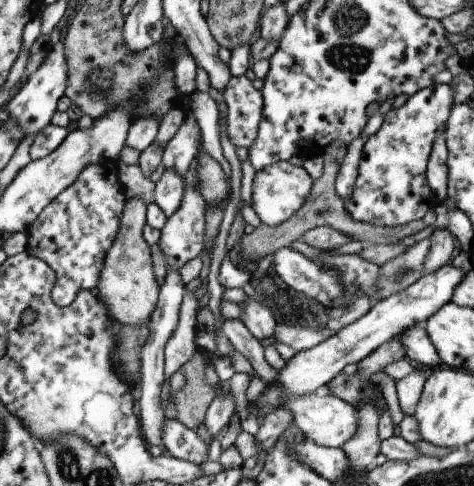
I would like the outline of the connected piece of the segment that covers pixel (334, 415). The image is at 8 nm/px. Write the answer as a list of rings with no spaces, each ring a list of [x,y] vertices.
[[[330,393],[323,397],[315,394],[287,396],[287,402],[283,404],[283,408],[293,412],[295,423],[299,425],[299,430],[305,434],[307,439],[322,447],[341,447],[357,430],[357,409],[353,404],[347,403]]]

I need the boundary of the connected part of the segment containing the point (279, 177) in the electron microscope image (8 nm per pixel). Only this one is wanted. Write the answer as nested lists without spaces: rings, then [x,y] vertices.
[[[279,161],[270,167],[256,172],[252,185],[252,208],[261,222],[269,226],[279,226],[292,216],[295,216],[310,196],[313,180],[309,178],[307,170],[287,161]]]

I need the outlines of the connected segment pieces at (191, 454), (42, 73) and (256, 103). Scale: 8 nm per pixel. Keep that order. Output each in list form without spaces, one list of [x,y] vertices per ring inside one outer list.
[[[166,418],[163,430],[165,451],[179,460],[201,465],[210,460],[210,446],[195,430],[179,419]]]
[[[63,40],[48,48],[49,54],[35,74],[26,80],[26,83],[18,90],[16,95],[7,102],[4,116],[10,116],[11,120],[17,120],[23,128],[25,136],[38,135],[51,125],[51,118],[57,112],[57,102],[66,96],[67,84],[70,82],[70,64],[67,64],[66,44]]]
[[[247,76],[231,77],[223,97],[227,106],[228,138],[235,148],[248,148],[257,140],[263,120],[264,96]]]

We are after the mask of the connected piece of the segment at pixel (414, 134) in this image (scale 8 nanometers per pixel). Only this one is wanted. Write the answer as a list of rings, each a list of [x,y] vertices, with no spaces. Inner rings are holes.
[[[433,83],[406,98],[399,108],[389,109],[382,116],[379,130],[363,143],[351,196],[342,201],[351,218],[393,228],[419,221],[429,208],[433,209],[439,203],[427,184],[426,164],[433,140],[439,134],[444,136],[451,104],[451,86]]]

